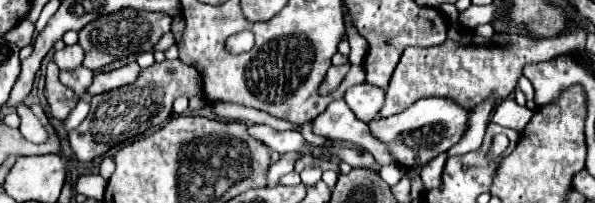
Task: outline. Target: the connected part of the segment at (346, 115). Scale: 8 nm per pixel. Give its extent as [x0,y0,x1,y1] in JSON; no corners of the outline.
[313,98,397,166]

